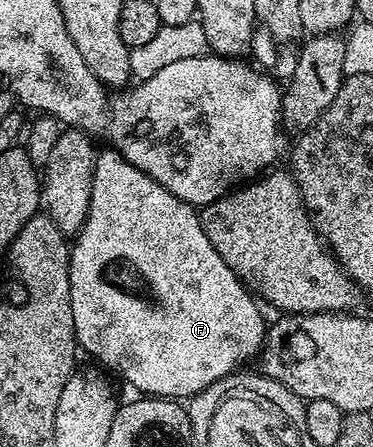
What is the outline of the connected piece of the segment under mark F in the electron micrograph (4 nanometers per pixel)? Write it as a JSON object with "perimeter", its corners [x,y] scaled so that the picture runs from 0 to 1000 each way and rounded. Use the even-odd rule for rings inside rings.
{"perimeter":[[[303,331],[265,342],[252,356],[252,400],[247,403],[247,447],[241,450],[241,479],[220,512],[209,517],[193,541],[188,564],[188,642],[193,644],[193,707],[198,709],[198,752],[212,776],[220,774],[255,801],[249,805],[265,821],[287,830],[308,828],[349,864],[370,870],[381,886],[450,890],[458,895],[507,895],[542,872],[555,872],[592,846],[630,834],[668,801],[689,803],[718,754],[718,720],[702,714],[705,687],[686,673],[657,631],[630,613],[601,582],[590,582],[590,564],[568,555],[568,537],[542,508],[534,472],[507,461],[450,430],[375,376],[327,353],[327,347]]]}

